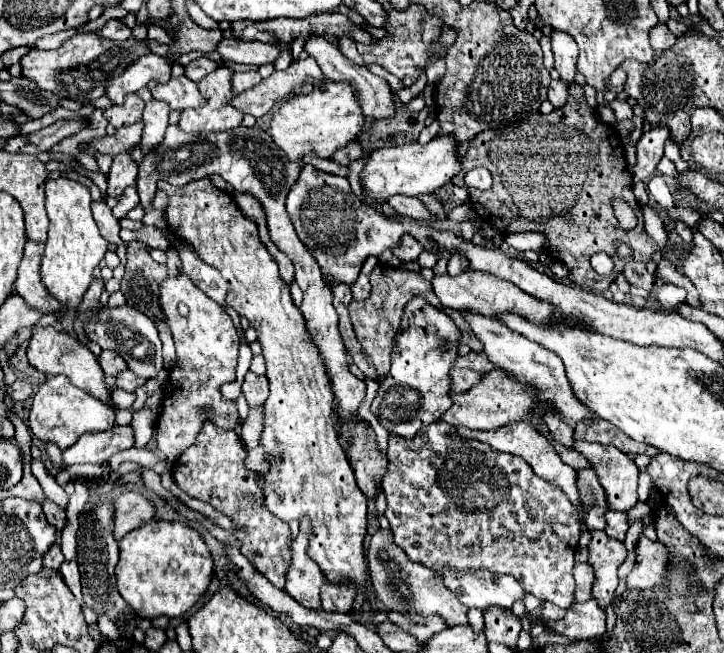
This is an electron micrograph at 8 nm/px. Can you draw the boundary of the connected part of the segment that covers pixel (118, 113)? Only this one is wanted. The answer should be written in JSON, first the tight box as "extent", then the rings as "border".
{"extent":[104,93,144,127],"border":[[[130,93],[122,105],[112,105],[104,111],[104,117],[106,121],[112,125],[112,127],[126,127],[126,125],[132,125],[136,121],[142,119],[142,107],[144,107],[144,101],[136,95],[136,93]]]}

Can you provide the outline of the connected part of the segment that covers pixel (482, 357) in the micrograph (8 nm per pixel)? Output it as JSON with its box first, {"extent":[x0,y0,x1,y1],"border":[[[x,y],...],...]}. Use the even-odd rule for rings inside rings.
{"extent":[454,353,494,375],"border":[[[468,353],[468,355],[458,355],[458,359],[454,361],[456,367],[466,367],[466,369],[472,369],[480,375],[488,373],[494,369],[494,365],[486,359],[486,353]]]}

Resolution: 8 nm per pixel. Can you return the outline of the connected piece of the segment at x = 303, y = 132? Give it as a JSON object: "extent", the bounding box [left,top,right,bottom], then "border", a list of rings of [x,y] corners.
{"extent":[268,81,362,161],"border":[[[326,81],[324,91],[314,89],[308,95],[296,95],[288,99],[278,111],[274,111],[268,133],[290,161],[300,161],[308,153],[328,159],[338,147],[350,143],[362,125],[362,109],[352,93],[352,87],[348,87],[348,83]]]}

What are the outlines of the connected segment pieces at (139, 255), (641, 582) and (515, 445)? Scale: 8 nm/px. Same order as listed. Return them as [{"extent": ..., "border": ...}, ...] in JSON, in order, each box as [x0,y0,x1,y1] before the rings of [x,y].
[{"extent":[120,243,168,321],"border":[[[128,243],[128,263],[120,291],[126,301],[152,321],[166,321],[160,307],[160,283],[168,277],[166,265],[156,263],[144,243]]]},{"extent":[626,535,668,589],"border":[[[640,535],[636,543],[634,567],[626,577],[628,589],[650,589],[654,585],[666,583],[666,563],[668,551],[660,541],[650,541]]]},{"extent":[456,423,586,519],"border":[[[514,423],[514,425],[510,425],[510,427],[500,427],[500,429],[494,429],[494,431],[472,431],[472,429],[466,429],[466,427],[458,427],[456,431],[458,431],[458,435],[462,435],[464,439],[484,441],[484,443],[488,443],[490,447],[494,447],[494,449],[498,449],[498,451],[514,453],[514,455],[522,457],[522,459],[534,469],[534,473],[536,473],[538,477],[556,483],[556,485],[570,497],[570,501],[576,505],[580,519],[584,519],[586,511],[584,511],[582,505],[580,505],[578,487],[576,487],[576,471],[574,471],[572,467],[568,467],[566,463],[562,463],[562,459],[560,459],[558,453],[552,449],[552,445],[546,441],[546,437],[540,435],[530,423]]]}]

